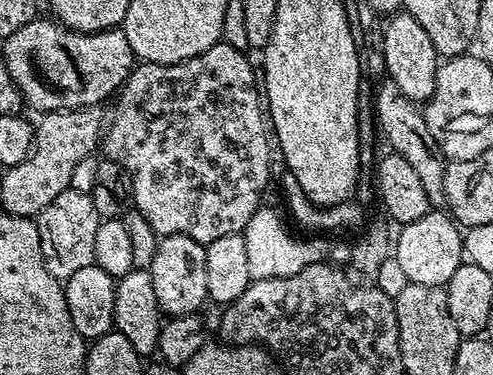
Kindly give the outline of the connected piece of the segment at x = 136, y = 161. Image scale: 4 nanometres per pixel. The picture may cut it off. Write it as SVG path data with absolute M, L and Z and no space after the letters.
M224 43L211 46L207 51L195 55L186 61L180 61L174 65L150 65L141 63L134 68L116 94L117 106L113 109L113 118L108 118L103 129L103 136L99 146L100 152L108 160L119 163L131 175L131 187L133 188L133 205L136 212L151 223L158 238L171 235L187 235L195 239L200 245L210 245L222 235L231 235L245 230L249 220L255 215L257 209L262 208L261 196L265 193L265 184L269 181L269 145L271 149L271 133L267 128L267 117L263 112L263 101L259 96L259 77L253 74L253 65L245 58L246 54L240 49Z

